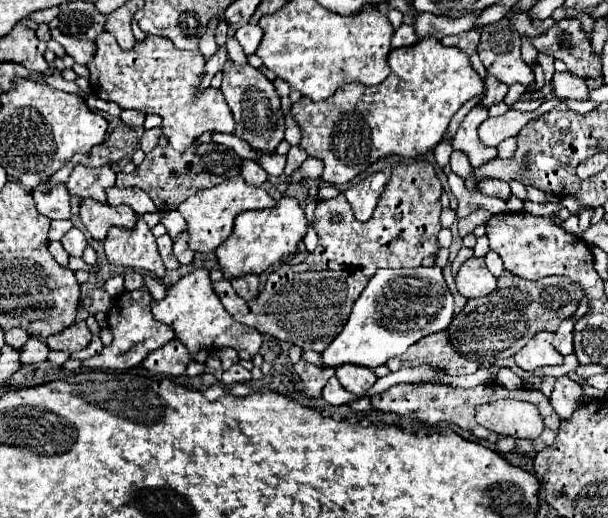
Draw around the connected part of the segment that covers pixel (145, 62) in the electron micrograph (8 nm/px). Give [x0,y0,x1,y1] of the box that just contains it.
[88,32,234,150]

